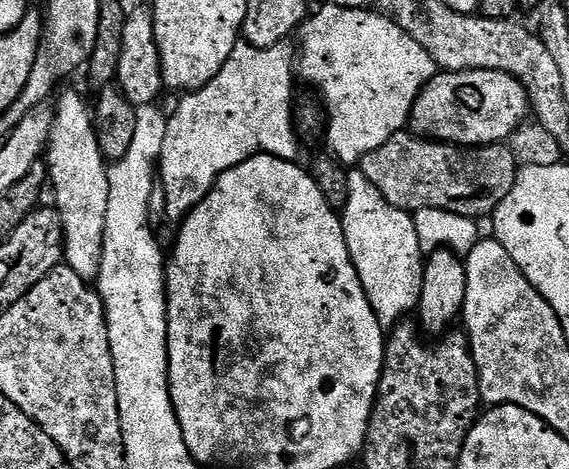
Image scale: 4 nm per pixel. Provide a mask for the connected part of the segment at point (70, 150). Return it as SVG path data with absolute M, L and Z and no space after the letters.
M67 91L53 109L55 120L51 141L46 147L45 162L49 168L50 190L55 190L53 206L63 222L63 258L66 266L77 273L77 277L95 281L99 278L105 213L109 209L109 163L99 148L89 103L77 92Z

